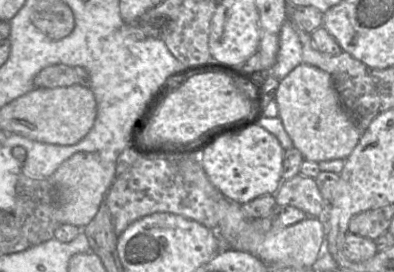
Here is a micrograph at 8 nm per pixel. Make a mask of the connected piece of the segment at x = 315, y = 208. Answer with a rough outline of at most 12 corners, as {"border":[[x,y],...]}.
{"border":[[300,173],[282,180],[276,205],[317,217],[326,204],[315,179]]}

